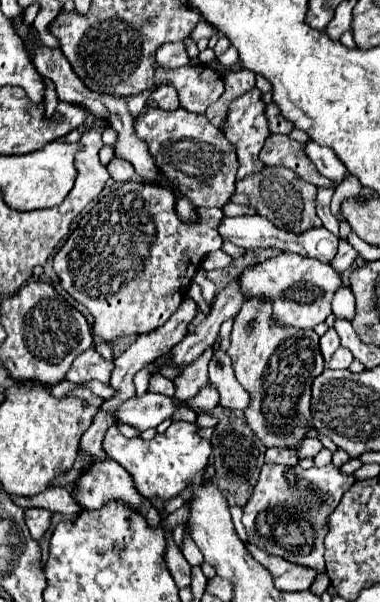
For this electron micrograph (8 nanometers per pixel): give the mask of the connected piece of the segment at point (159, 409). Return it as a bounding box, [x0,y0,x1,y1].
[114,394,176,432]

